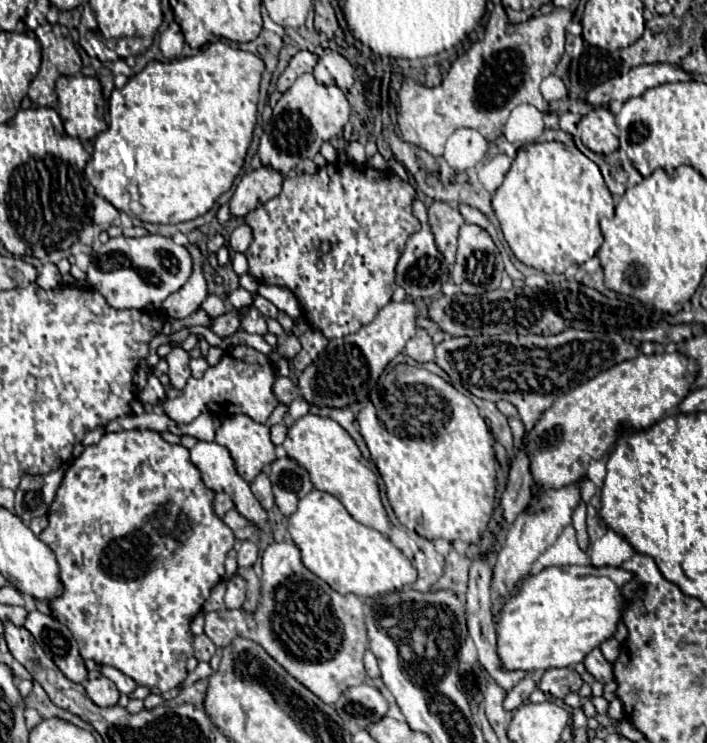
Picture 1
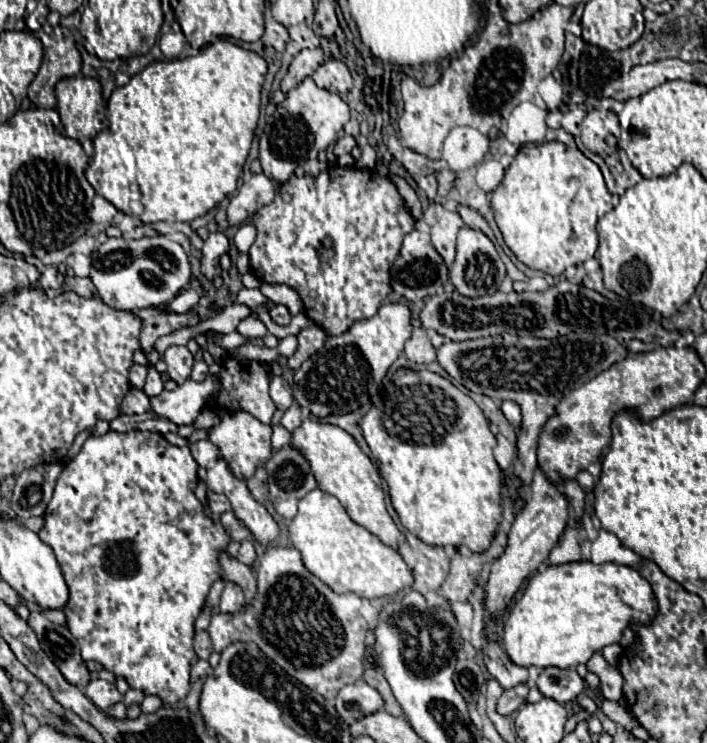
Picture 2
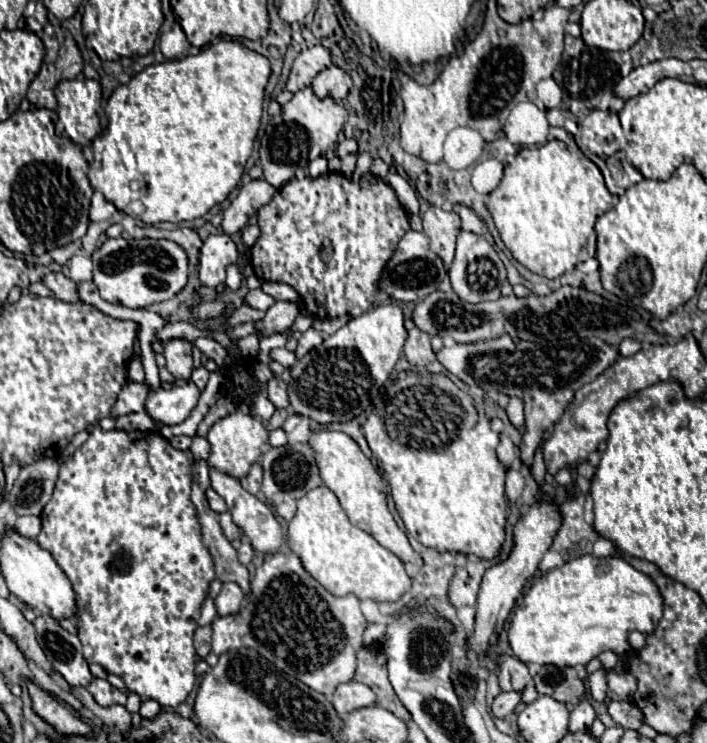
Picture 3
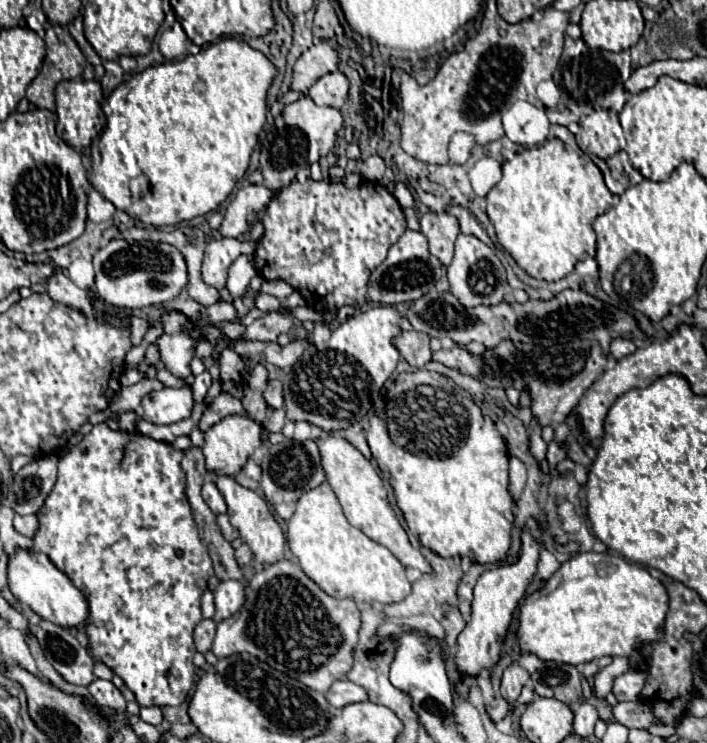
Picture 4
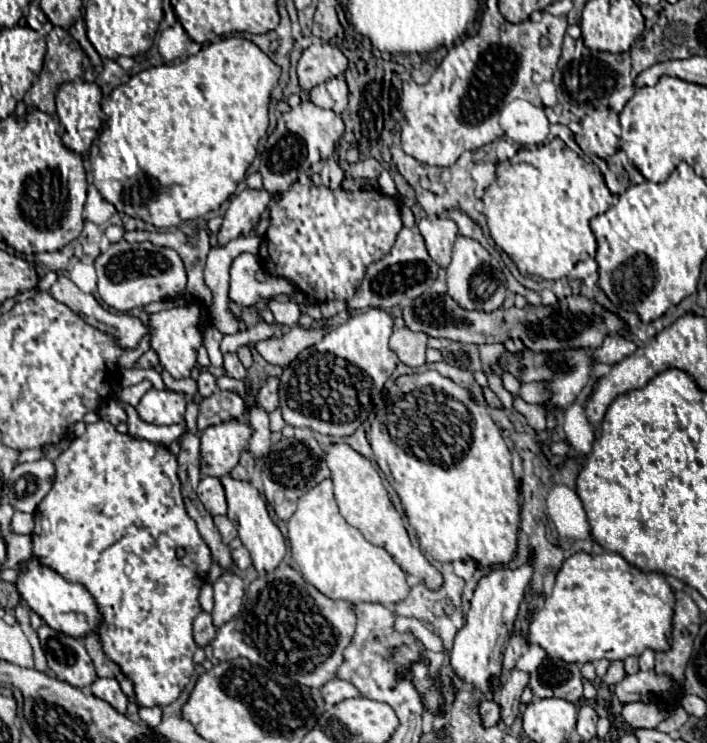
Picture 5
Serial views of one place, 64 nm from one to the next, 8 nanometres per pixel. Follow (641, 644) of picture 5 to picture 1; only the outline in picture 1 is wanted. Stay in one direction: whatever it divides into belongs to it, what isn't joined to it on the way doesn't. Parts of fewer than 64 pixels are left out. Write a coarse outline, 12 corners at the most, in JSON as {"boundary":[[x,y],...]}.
{"boundary":[[550,566],[498,620],[506,670],[582,662],[610,640],[632,572]]}

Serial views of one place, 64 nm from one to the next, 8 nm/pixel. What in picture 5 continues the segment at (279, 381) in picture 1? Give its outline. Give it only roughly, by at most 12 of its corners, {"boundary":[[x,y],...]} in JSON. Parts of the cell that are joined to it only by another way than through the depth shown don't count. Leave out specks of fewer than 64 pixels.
{"boundary":[[266,378],[256,400],[266,412],[278,408],[278,378]]}

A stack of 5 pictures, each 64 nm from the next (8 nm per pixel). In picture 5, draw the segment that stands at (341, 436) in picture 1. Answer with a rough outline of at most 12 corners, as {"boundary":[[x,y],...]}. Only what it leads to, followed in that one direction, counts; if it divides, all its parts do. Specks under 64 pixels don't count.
{"boundary":[[326,452],[340,514],[426,588],[440,572],[412,546],[370,460]]}

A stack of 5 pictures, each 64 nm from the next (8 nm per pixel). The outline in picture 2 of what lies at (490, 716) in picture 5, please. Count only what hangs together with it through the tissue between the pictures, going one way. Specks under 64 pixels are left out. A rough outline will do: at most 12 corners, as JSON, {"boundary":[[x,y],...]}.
{"boundary":[[526,684],[506,690],[496,704],[498,714],[510,716],[528,696]]}

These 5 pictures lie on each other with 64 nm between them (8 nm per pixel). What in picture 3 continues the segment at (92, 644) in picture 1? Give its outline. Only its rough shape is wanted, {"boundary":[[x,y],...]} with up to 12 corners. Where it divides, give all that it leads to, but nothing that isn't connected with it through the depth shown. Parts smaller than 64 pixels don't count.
{"boundary":[[102,430],[36,538],[84,658],[178,706],[214,576],[192,452]]}

